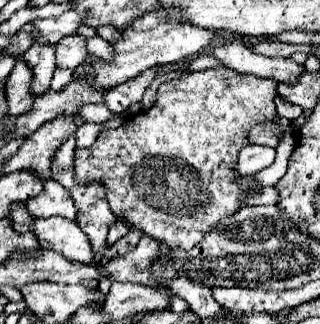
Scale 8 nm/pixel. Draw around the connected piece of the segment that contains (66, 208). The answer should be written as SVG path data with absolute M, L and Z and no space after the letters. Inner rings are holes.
M47 179L45 189L41 195L25 201L25 209L33 213L33 217L53 217L61 215L65 219L77 219L77 209L73 205L73 199L69 197L69 191L65 191L57 181Z

